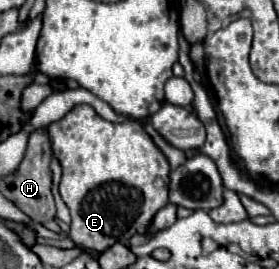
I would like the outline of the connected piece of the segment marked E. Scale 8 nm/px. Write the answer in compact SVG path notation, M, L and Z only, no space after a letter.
M77 105L63 119L45 127L51 137L53 157L61 163L63 175L59 183L59 193L71 213L71 233L73 243L85 251L103 253L113 243L127 243L137 231L147 233L153 215L167 205L169 193L169 163L153 139L145 133L139 121L129 119L125 123L111 123L99 117L93 107Z

